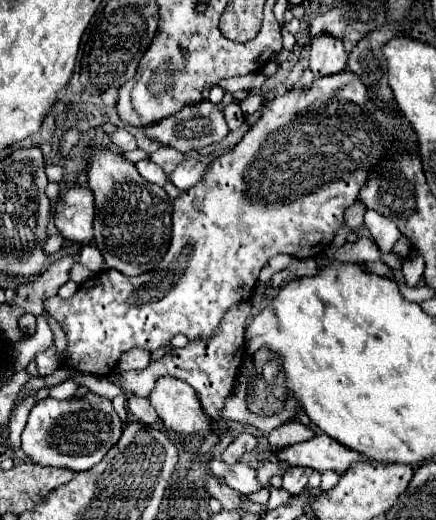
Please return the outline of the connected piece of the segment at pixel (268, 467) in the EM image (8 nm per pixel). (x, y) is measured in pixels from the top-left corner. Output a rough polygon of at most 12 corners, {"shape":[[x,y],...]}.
{"shape":[[264,461],[258,467],[258,479],[268,485],[276,473],[288,473],[290,465],[280,465],[278,461]]}

